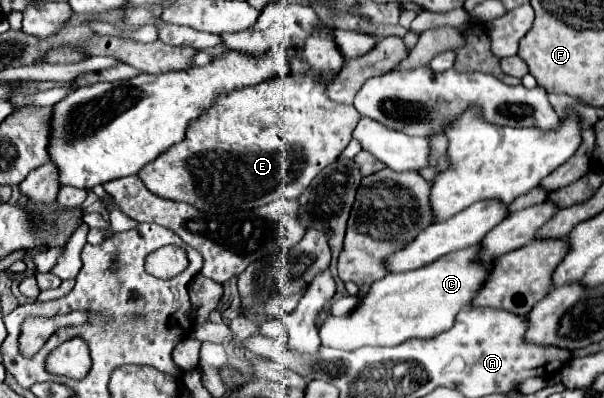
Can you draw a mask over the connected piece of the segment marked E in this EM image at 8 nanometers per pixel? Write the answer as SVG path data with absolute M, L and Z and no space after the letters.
M322 22L322 26L306 38L302 48L302 58L310 66L306 72L282 78L276 76L274 80L220 96L202 120L194 120L194 124L190 124L190 132L182 144L166 150L158 160L152 160L146 168L142 168L142 172L138 172L146 188L168 200L196 204L202 212L238 212L264 206L280 198L298 198L318 172L344 152L352 140L352 130L360 120L360 114L352 104L338 104L326 96L328 84L344 66L344 56L332 34L334 28L334 24Z

